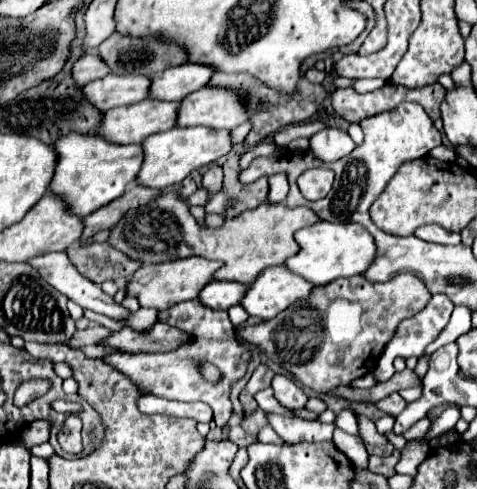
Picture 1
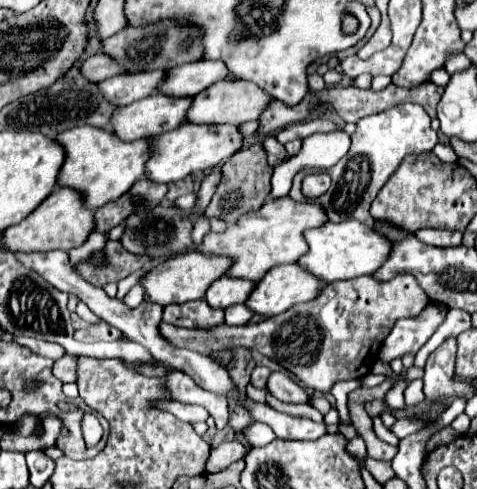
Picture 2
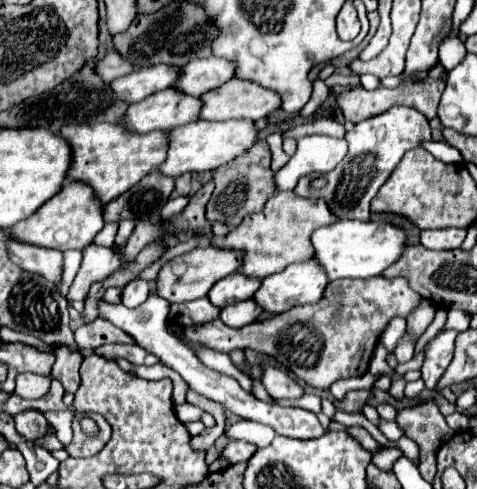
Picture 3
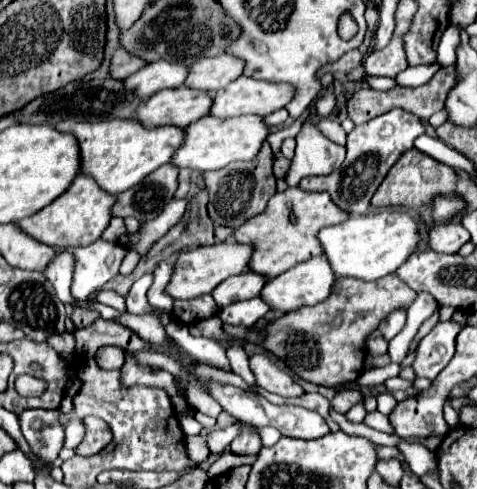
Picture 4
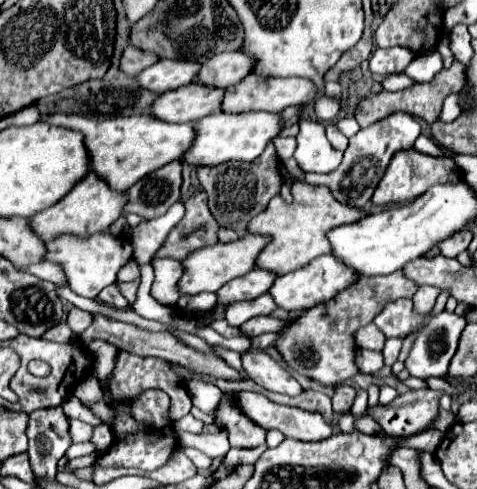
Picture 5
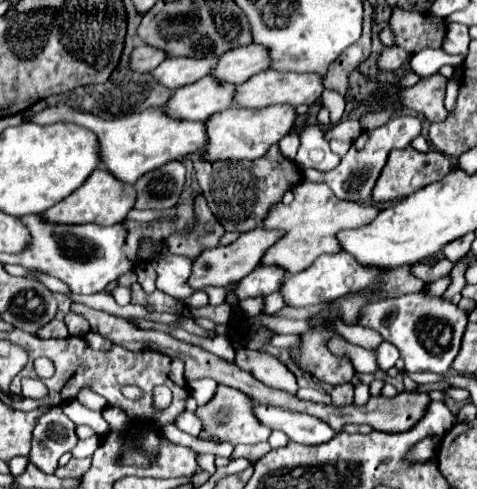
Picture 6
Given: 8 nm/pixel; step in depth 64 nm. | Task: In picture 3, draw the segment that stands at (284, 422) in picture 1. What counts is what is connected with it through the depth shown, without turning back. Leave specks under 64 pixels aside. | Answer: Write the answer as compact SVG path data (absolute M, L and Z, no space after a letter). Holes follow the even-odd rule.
M8 240L10 260L28 272L36 272L54 284L62 282L62 268L64 268L64 254L48 248L36 248L28 244L20 244L16 240ZM154 290L150 292L148 300L142 306L132 308L132 310L126 308L124 304L110 304L110 302L104 302L102 298L98 300L100 318L110 320L114 326L118 326L120 330L128 332L136 340L138 346L142 346L144 350L148 350L154 356L158 356L160 362L166 364L168 368L176 370L188 382L188 386L192 386L202 396L220 402L226 410L242 416L244 420L252 420L252 422L260 422L260 424L272 426L276 430L276 434L286 436L286 438L310 440L310 438L318 438L318 436L322 436L326 432L320 426L320 422L318 422L314 412L308 412L308 410L302 410L302 408L284 408L284 406L262 402L254 394L248 394L246 390L242 390L238 380L234 380L234 378L230 378L230 376L226 376L226 374L222 374L222 372L218 372L214 368L204 366L200 362L200 358L190 348L186 348L174 334L168 332L168 320L166 320L168 318L168 308L170 308L170 304L166 300L162 300L162 298L158 298L154 294Z

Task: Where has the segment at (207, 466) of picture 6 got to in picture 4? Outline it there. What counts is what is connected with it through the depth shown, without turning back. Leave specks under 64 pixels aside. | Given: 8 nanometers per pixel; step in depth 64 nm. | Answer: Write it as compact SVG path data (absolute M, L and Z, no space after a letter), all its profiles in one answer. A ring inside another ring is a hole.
M199 434L196 436L187 436L186 440L186 451L194 462L201 464L209 456L209 450L206 446L206 436Z

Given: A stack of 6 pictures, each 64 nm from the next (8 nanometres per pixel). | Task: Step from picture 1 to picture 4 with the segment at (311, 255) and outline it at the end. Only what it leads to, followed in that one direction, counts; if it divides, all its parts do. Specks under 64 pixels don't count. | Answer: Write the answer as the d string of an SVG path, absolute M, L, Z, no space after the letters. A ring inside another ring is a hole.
M382 210L378 214L352 216L350 220L322 228L318 232L320 246L328 258L336 278L352 276L360 280L378 280L392 274L418 244L418 220L412 214L398 210Z

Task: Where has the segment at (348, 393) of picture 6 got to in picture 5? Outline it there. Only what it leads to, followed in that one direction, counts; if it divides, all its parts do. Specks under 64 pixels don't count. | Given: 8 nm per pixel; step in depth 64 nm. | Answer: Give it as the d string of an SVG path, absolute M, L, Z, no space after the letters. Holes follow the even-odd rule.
M338 386L334 390L334 396L332 396L332 408L334 408L334 412L340 412L340 414L348 412L350 406L352 406L352 402L354 402L354 398L356 398L356 390L354 388L350 388L350 386Z

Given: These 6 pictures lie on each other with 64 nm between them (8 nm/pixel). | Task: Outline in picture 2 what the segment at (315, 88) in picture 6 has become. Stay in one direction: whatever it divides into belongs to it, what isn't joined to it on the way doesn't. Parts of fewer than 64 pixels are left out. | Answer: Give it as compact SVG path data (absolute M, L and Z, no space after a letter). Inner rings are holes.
M222 80L208 86L204 92L192 96L192 104L186 112L186 124L244 124L248 120L258 120L266 104L272 100L268 92L246 80Z

